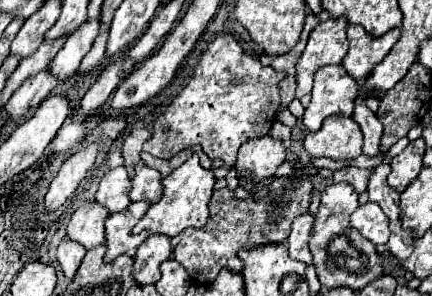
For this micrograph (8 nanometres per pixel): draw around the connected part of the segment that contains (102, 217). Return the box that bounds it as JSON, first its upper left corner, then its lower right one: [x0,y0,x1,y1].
[67,201,109,249]

